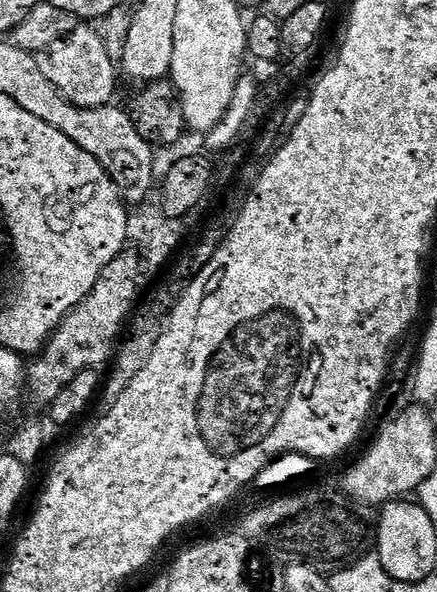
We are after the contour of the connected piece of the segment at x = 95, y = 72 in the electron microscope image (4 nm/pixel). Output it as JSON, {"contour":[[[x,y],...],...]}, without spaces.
{"contour":[[[78,24],[75,31],[55,43],[51,47],[36,54],[37,66],[47,79],[51,79],[53,86],[72,103],[79,107],[94,109],[110,104],[117,93],[117,77],[119,69],[115,64],[115,57],[109,54],[105,41],[96,33],[96,28],[88,24]]]}

